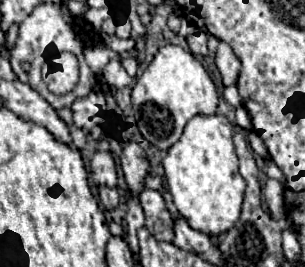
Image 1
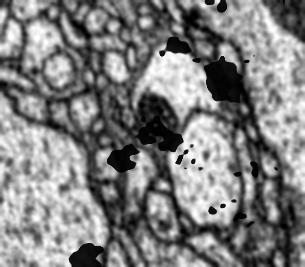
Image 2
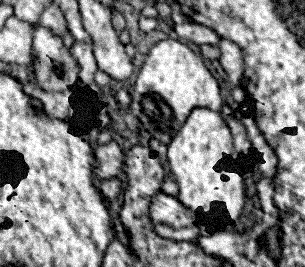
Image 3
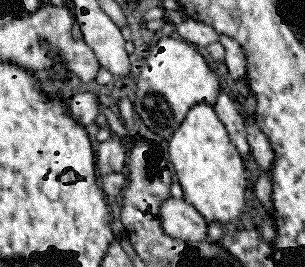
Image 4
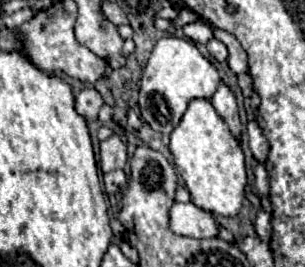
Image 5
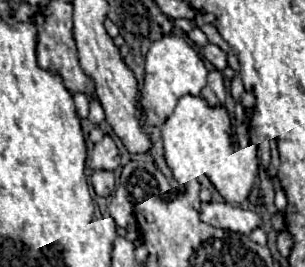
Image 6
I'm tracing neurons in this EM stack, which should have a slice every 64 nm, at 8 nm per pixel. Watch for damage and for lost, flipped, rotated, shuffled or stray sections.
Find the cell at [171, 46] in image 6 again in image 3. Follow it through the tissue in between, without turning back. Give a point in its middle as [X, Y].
[173, 80]

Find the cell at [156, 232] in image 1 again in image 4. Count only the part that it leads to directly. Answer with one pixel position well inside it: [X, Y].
[179, 220]

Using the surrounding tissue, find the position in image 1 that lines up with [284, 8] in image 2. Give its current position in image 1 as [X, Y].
[284, 8]

